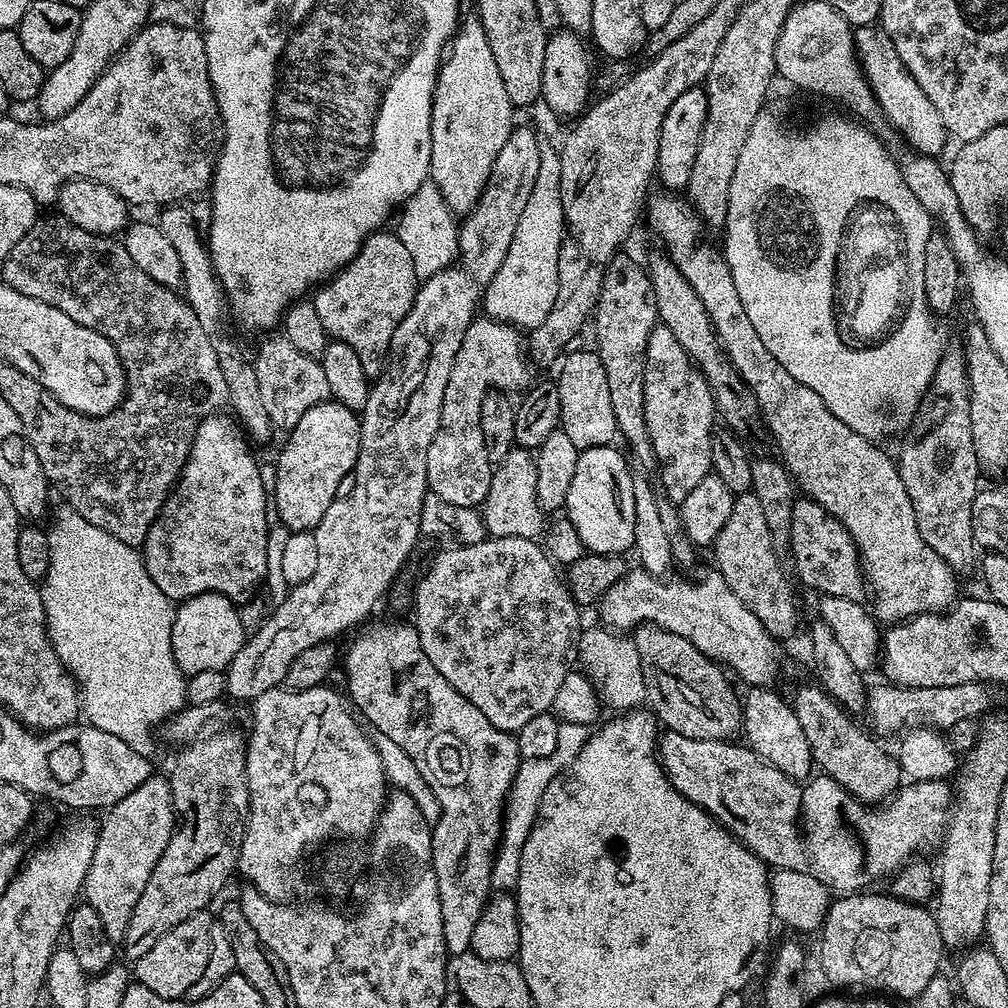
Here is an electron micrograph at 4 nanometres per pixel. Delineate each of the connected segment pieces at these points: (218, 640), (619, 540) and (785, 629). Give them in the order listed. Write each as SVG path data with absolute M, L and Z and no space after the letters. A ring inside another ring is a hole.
M220 592L191 596L175 609L172 617L172 653L181 673L224 670L244 645L246 631L235 603Z
M598 446L586 448L579 453L574 478L566 492L563 511L570 522L574 522L574 530L578 530L578 538L582 538L585 549L597 556L619 556L633 547L634 538L634 486L632 485L633 469L628 469L622 453L616 446Z
M750 490L736 496L734 510L730 510L730 518L727 519L726 526L722 526L722 534L718 534L714 551L715 571L726 578L726 586L738 594L741 602L756 615L758 622L762 622L773 640L783 642L790 639L796 632L796 596L784 577L781 557L772 545L770 526L766 526L762 505Z

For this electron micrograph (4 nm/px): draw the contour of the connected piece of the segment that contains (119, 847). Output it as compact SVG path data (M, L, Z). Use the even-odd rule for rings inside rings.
M154 774L144 783L122 798L107 812L101 824L98 824L96 845L88 873L85 876L82 896L83 899L97 911L102 926L109 938L115 942L123 941L124 931L130 922L130 914L134 914L134 906L138 906L138 898L142 898L142 890L146 890L146 882L158 866L158 858L162 858L166 846L176 829L175 808L172 807L172 792L169 781Z

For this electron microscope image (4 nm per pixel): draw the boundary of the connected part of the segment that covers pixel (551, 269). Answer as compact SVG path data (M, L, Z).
M541 147L538 178L534 178L534 190L530 190L530 199L526 201L526 206L522 210L522 218L518 218L518 230L514 230L514 242L510 242L510 250L506 250L502 266L498 266L494 278L482 292L482 312L485 317L502 324L511 324L520 330L531 330L544 321L546 314L550 314L554 298L558 294L558 254L564 241L561 186L562 162L559 151L555 147Z

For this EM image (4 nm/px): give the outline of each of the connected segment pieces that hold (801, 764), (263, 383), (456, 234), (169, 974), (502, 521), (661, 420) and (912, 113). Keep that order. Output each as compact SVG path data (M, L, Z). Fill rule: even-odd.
M768 686L749 687L747 691L748 697L745 695L742 700L742 728L746 736L748 732L747 743L752 751L764 757L778 770L782 770L782 774L786 774L790 779L797 782L807 781L813 775L814 761L810 754L810 742L806 742L806 734L794 714L791 703L787 699L783 700L778 693L772 692L776 690Z
M283 334L265 336L268 337L261 342L254 359L258 394L262 394L262 406L266 406L273 429L290 430L298 426L298 418L302 418L306 410L329 399L330 382L326 382L326 370L322 370L317 357L298 354L297 348Z
M426 182L418 186L418 190L414 190L412 197L399 209L399 216L400 225L394 228L394 235L402 242L402 246L406 246L410 262L414 262L417 278L426 281L457 263L460 255L460 229L436 184Z
M208 910L196 912L162 934L162 938L158 938L158 942L154 942L154 946L150 946L150 950L146 950L142 958L135 960L135 983L146 986L146 990L158 994L158 998L179 1000L187 997L190 986L194 986L194 982L202 978L206 962L210 962L210 930L214 923L213 913L212 916L210 913Z
M513 447L500 464L491 469L488 480L488 493L482 496L482 515L488 527L488 536L502 538L526 538L536 540L545 531L546 512L538 498L538 470L535 455L529 449Z
M663 326L654 327L646 342L644 406L646 430L660 468L659 487L662 492L664 487L673 502L679 502L712 472L712 423L718 420L718 413L708 380L688 357L678 338Z
M876 26L856 28L854 35L861 69L868 79L872 93L876 95L880 108L884 111L887 123L892 123L916 147L913 149L919 155L939 157L938 154L943 150L944 143L950 140L950 134L944 129L942 114L934 110L934 102L930 102L930 98L922 94L922 86L914 82L902 58L898 58L892 39Z

